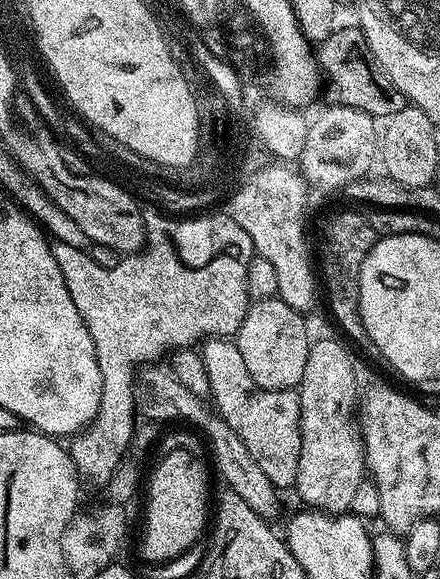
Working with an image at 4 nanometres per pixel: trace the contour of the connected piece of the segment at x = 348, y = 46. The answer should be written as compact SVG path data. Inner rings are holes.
M357 26L351 28L336 27L329 38L317 48L317 59L325 77L325 96L332 105L344 104L356 108L376 118L386 118L397 114L405 106L405 97L391 79L383 73L375 57L371 55L365 42L365 34Z

